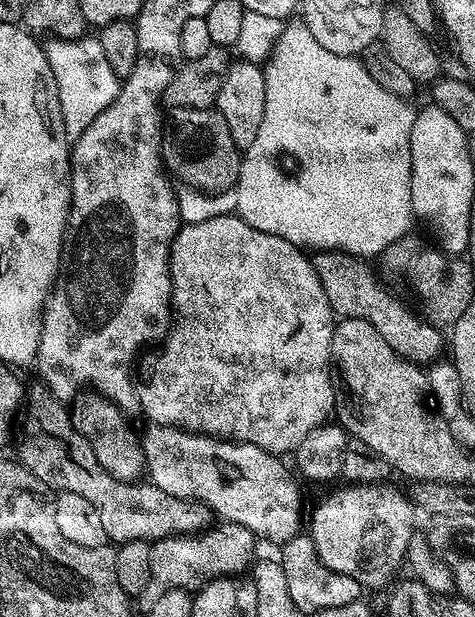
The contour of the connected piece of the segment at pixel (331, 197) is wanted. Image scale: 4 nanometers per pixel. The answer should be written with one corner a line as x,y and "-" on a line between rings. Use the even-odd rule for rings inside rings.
287,24
282,30
282,34
274,43
274,49
271,50
270,56
264,62
264,72
266,74
266,102
264,103
264,119
260,123
260,132
257,133
256,139
252,139
252,143
244,150
242,159
242,166
240,167
240,175
238,176
238,183
234,189
236,193
236,207
234,213
240,219
244,219
244,223
248,223
252,227
256,227
256,231
264,231
272,235
280,235
284,239
288,239
288,243
297,245
303,250
311,251
337,251
340,253
351,253
354,257
361,257
363,259
371,259
370,257
377,258
393,241
398,241
399,238
407,236
411,232
410,221
412,222
412,214
414,208
412,207
412,151
410,150
410,140
412,139
412,123
414,122
414,114
416,112
415,106
410,106
411,103
405,97
398,97
392,91
384,91
384,87
380,87
380,83
376,83
376,79
372,79
372,75
368,75
365,65
361,60
354,57
337,57
332,51
328,51
328,47
324,47
319,43
315,30
309,29
306,25
290,25
-
278,157
291,157
292,160
298,164
298,170
289,177
284,170
278,166

